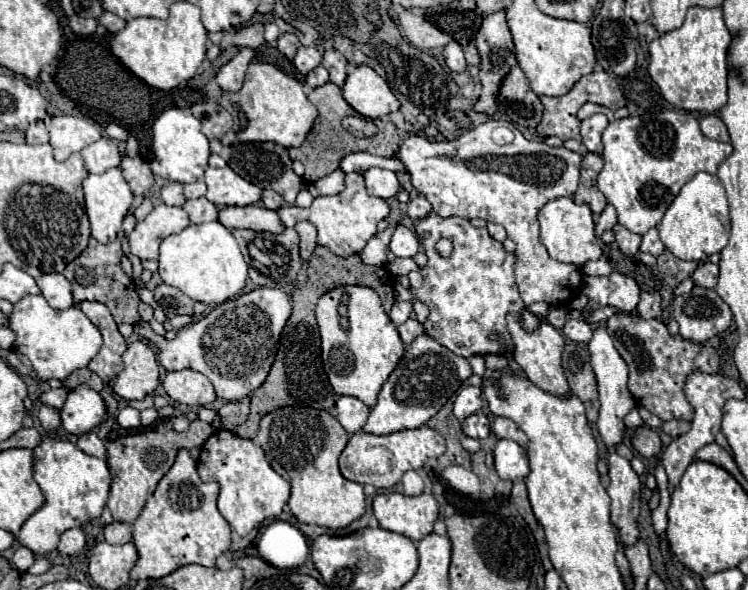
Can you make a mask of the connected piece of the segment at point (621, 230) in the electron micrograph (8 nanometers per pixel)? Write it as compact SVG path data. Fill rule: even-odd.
M614 225L612 231L614 231L614 235L616 235L616 243L618 243L618 247L622 249L624 255L628 255L628 257L638 255L638 251L640 251L638 247L640 247L640 241L642 241L640 235L630 233L630 231L628 231L626 227L622 227L622 225Z

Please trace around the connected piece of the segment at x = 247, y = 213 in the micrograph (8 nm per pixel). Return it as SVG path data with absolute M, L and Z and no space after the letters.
M248 205L248 207L224 207L220 209L220 223L228 229L252 229L252 231L270 231L282 233L286 227L280 221L276 211L266 207Z

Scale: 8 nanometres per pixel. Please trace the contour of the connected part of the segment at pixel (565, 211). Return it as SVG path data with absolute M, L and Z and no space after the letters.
M560 197L554 201L548 201L540 213L540 241L546 245L548 253L562 263L572 263L572 265L584 265L586 261L600 259L602 249L594 237L594 221L592 221L592 211L588 205L576 205L570 197Z

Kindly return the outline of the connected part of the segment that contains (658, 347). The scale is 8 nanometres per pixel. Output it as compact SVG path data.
M612 315L606 323L606 329L628 365L628 389L640 407L646 407L650 413L658 415L662 421L686 419L692 421L694 409L686 401L682 385L692 371L718 373L720 355L714 347L686 341L682 337L672 337L666 325L658 319L640 319L638 315Z

